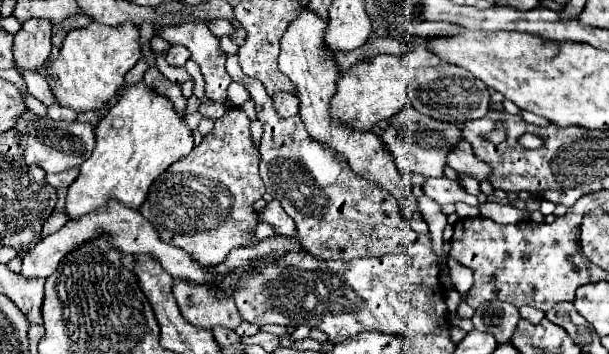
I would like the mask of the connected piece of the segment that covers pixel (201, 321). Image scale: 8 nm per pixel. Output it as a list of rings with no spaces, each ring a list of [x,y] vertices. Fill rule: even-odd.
[[[175,282],[173,294],[177,298],[179,310],[183,318],[205,330],[213,330],[217,326],[235,330],[243,320],[237,314],[235,302],[231,298],[217,296],[207,286],[193,286],[187,282]]]

